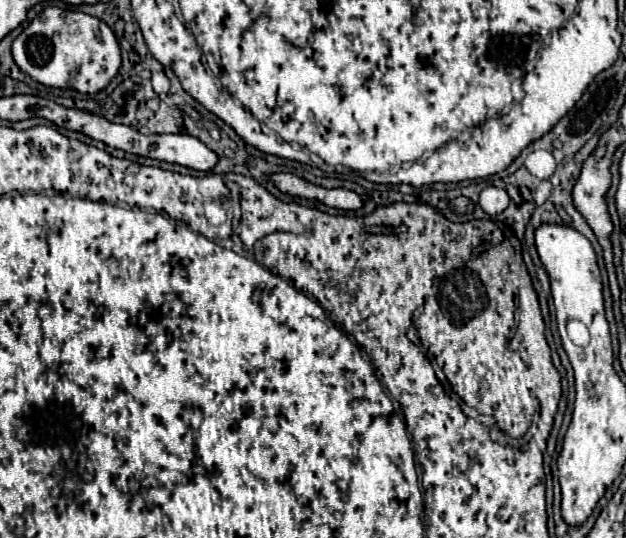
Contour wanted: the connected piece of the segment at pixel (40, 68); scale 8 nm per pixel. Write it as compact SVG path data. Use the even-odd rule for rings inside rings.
M58 6L46 8L12 44L12 54L20 70L36 82L52 88L74 88L84 94L104 90L118 74L122 64L120 46L110 26L90 14L64 10Z

